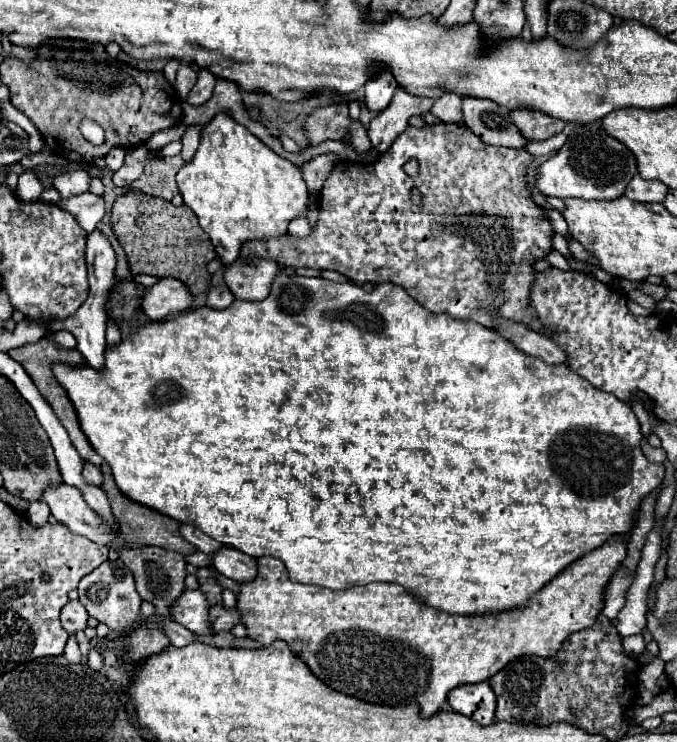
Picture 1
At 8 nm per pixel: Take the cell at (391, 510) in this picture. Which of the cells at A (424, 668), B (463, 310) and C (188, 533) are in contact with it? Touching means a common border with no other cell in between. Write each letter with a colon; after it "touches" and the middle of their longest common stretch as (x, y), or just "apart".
A: touches (425, 603)
B: touches (433, 311)
C: touches (202, 531)

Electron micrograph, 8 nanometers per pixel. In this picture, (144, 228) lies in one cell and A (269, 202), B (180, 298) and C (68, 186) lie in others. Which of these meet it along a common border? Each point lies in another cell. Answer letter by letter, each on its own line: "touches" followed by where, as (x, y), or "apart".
A: touches (205, 232)
B: touches (181, 282)
C: apart

